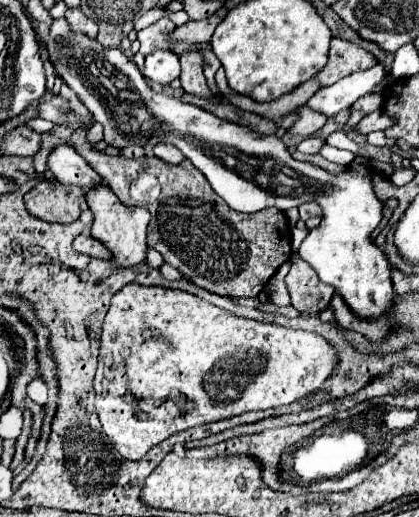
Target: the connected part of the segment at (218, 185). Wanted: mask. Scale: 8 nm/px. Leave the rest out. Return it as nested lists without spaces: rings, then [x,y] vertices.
[[[65,17],[51,23],[47,39],[57,39],[45,41],[45,49],[57,69],[57,75],[67,81],[95,121],[103,125],[103,141],[109,147],[155,147],[159,143],[175,145],[207,177],[213,191],[239,213],[257,213],[271,205],[277,209],[291,209],[307,201],[317,201],[323,209],[323,221],[308,232],[297,249],[297,255],[317,271],[323,283],[335,287],[359,319],[377,319],[389,313],[395,297],[391,287],[391,265],[369,237],[381,221],[383,203],[373,193],[371,173],[365,159],[357,157],[349,165],[347,173],[329,175],[315,165],[295,161],[275,135],[261,135],[247,127],[219,119],[197,105],[183,103],[177,97],[155,93],[133,59],[121,49],[105,49],[105,59],[117,71],[125,73],[131,91],[121,89],[113,77],[97,77],[97,83],[91,85],[73,57],[73,45],[79,45],[83,55],[97,53],[101,45],[87,35],[73,33]]]

